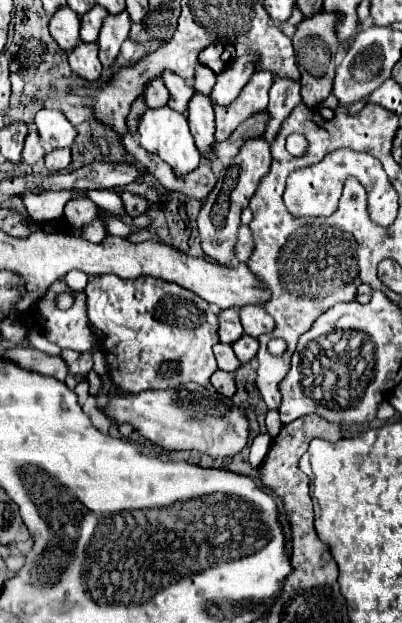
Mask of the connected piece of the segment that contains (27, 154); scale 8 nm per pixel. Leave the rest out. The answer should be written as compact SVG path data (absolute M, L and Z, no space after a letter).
M30 129L28 137L26 137L26 143L24 143L24 151L22 151L22 161L24 163L36 163L40 159L44 159L44 149L40 145L40 137L38 137L38 131L36 129Z

